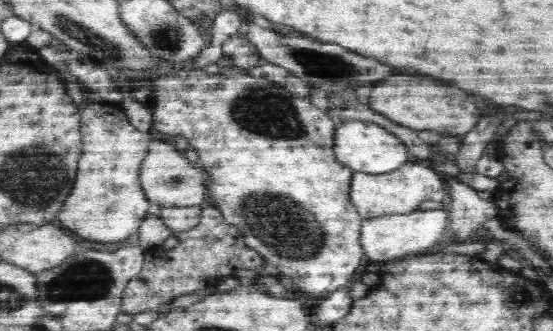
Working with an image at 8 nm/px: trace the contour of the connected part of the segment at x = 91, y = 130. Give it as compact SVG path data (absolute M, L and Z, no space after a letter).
M96 102L81 113L83 155L79 158L75 187L57 215L67 229L83 239L126 244L138 233L151 207L140 186L139 167L153 136L135 129L119 104Z

